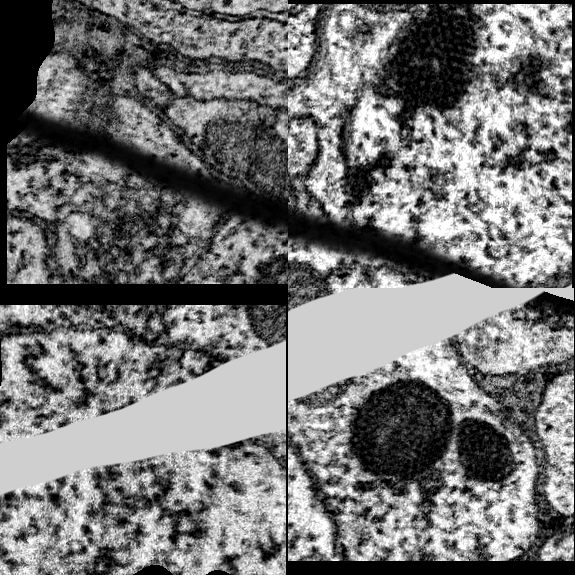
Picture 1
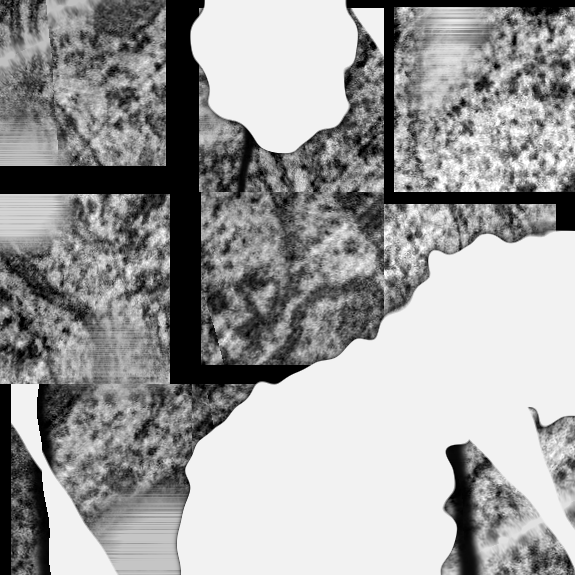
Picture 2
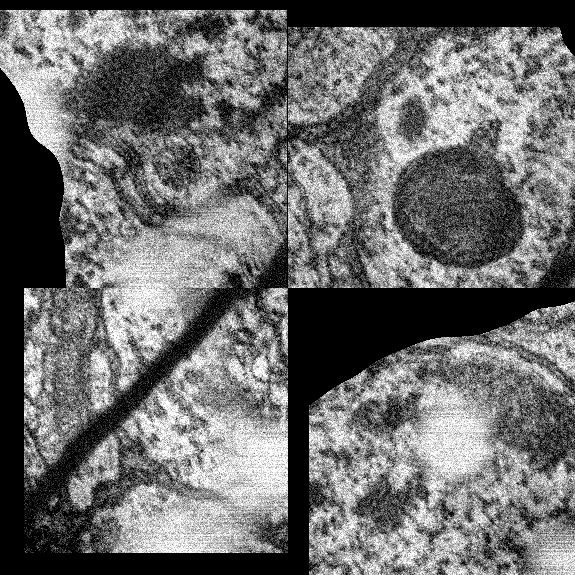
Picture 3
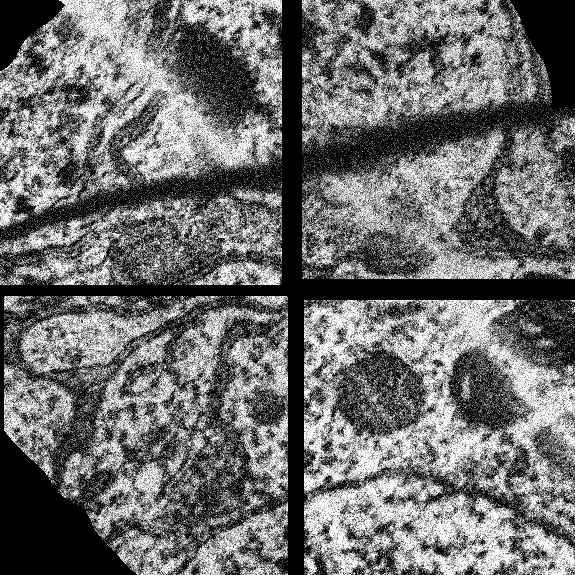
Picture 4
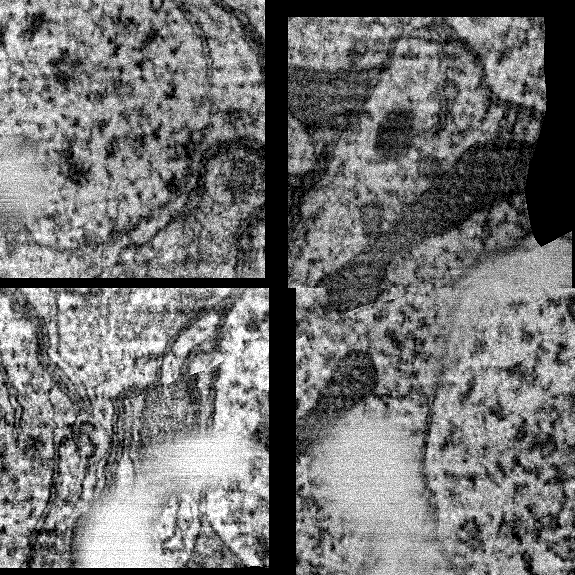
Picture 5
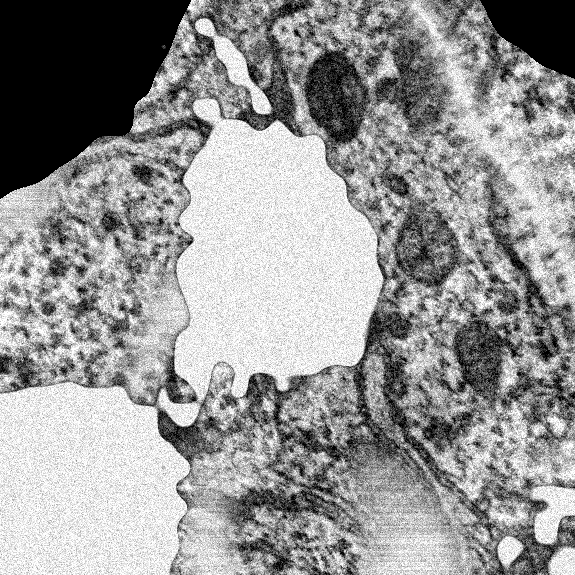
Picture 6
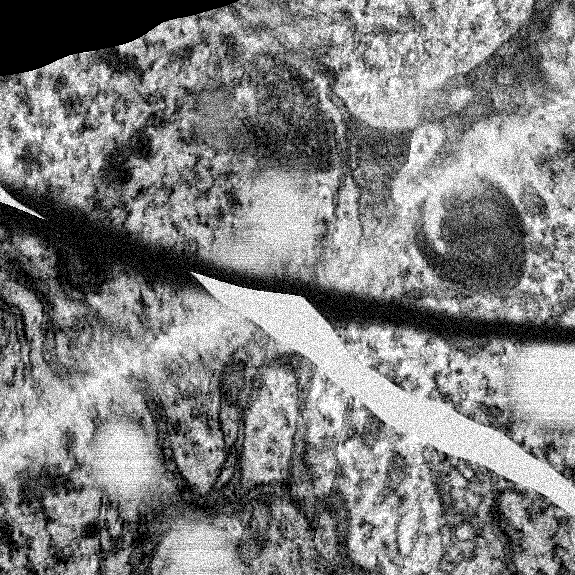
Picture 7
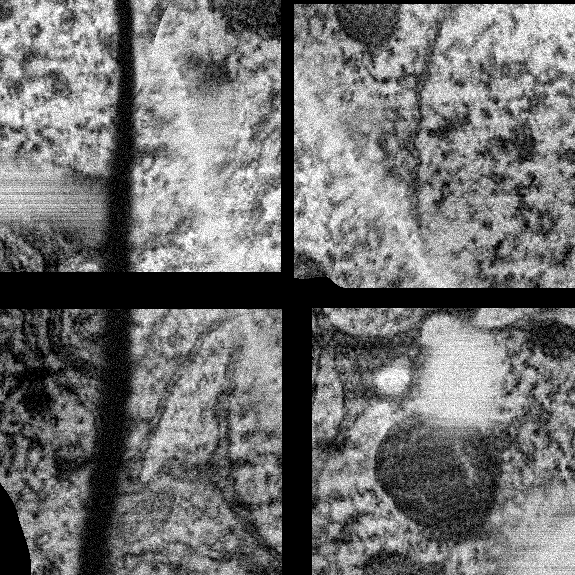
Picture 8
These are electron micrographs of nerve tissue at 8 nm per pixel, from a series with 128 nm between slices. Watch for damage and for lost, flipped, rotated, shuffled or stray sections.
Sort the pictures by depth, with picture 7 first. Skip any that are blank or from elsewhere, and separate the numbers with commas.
7, 8, 3, 1, 4, 6, 5, 2

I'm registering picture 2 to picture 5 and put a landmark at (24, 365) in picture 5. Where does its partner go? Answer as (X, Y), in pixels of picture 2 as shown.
(78, 382)

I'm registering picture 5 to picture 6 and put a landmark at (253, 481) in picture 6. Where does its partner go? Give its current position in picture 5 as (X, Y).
(40, 312)

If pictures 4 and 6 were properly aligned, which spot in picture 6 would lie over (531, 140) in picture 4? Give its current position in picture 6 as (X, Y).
(182, 99)

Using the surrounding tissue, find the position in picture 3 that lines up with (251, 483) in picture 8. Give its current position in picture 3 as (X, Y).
(166, 443)

